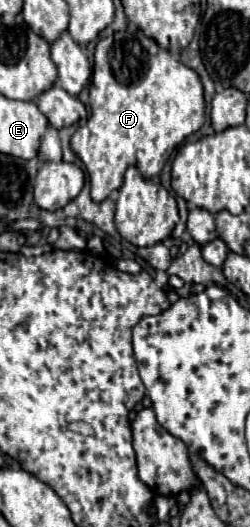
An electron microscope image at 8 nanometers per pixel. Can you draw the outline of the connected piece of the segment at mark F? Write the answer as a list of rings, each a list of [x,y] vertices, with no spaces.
[[[129,25],[125,31],[113,33],[111,47],[109,39],[101,39],[97,43],[92,70],[89,89],[90,115],[86,124],[79,127],[73,135],[70,145],[89,173],[91,199],[99,203],[123,185],[123,173],[131,165],[137,167],[139,173],[147,179],[157,177],[167,157],[185,141],[185,137],[189,137],[203,125],[205,101],[199,75],[193,69],[185,67],[179,59],[175,59],[167,49],[161,49],[135,25]]]

